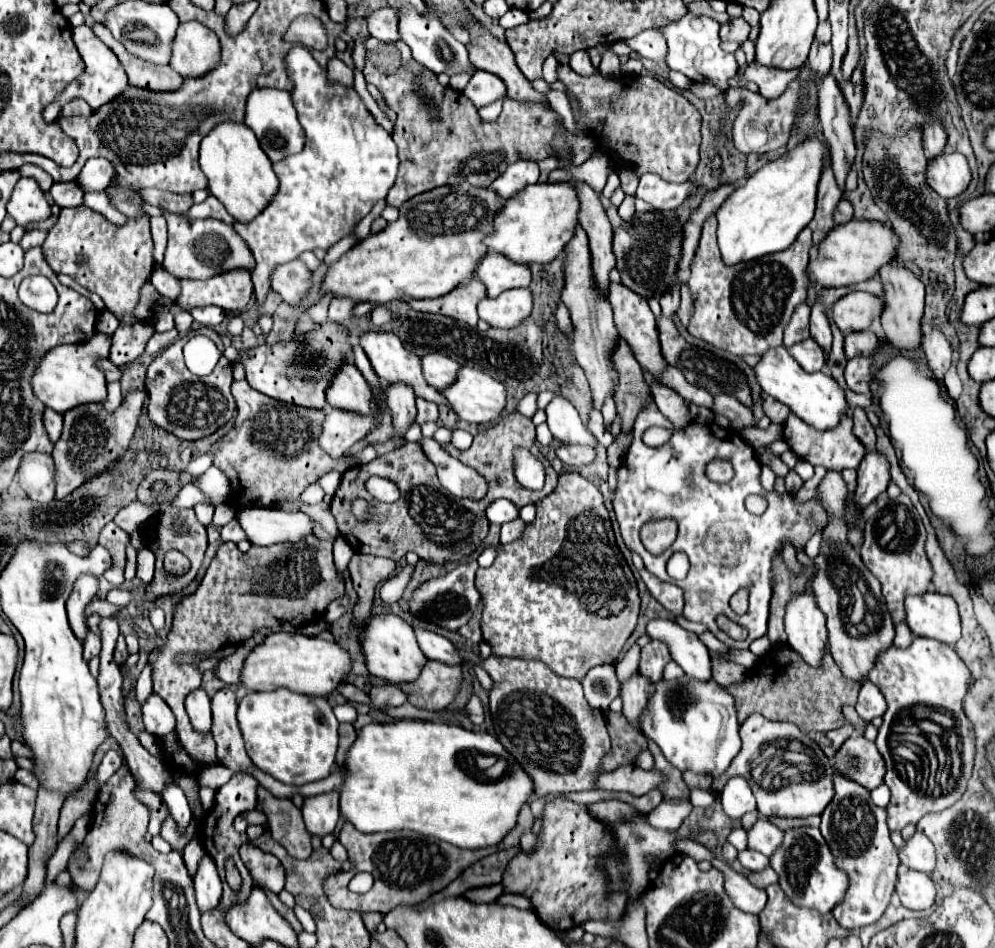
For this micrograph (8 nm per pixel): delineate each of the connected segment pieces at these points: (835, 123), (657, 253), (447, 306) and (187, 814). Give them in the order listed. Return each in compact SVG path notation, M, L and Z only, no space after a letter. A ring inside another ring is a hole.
M831 73L819 85L819 119L821 131L831 147L831 165L835 179L839 187L845 189L845 177L855 159L855 143L849 109Z
M647 211L645 215L635 215L631 223L613 231L613 253L617 257L621 283L631 291L643 295L645 299L649 297L659 299L677 281L681 243L683 221L675 211L671 213Z
M473 277L467 283L461 283L459 287L455 287L455 291L449 291L447 295L441 295L435 299L409 299L407 303L415 311L447 315L475 327L479 321L477 303L483 297L485 297L485 287L479 279Z
M171 785L165 793L165 803L167 803L167 807L169 807L169 813L173 815L173 819L177 821L177 827L179 827L179 833L181 835L185 835L185 829L189 827L189 823L191 823L191 809L189 809L189 801L187 801L187 797L185 797L185 793L181 791L181 787L179 785Z

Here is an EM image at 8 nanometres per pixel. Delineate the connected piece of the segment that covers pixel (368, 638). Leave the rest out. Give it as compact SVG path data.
M383 613L383 615L371 617L361 629L359 647L361 647L361 655L365 659L367 671L371 675L381 677L391 683L415 681L423 669L423 663L427 663L427 657L419 649L411 625L395 613Z

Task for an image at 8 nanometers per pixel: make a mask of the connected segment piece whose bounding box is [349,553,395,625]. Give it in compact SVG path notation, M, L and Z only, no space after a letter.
M363 553L353 555L349 563L349 575L359 595L359 605L355 605L353 609L357 625L363 625L371 617L371 601L375 587L381 581L385 581L393 571L395 571L393 559L383 559L377 555L363 555Z

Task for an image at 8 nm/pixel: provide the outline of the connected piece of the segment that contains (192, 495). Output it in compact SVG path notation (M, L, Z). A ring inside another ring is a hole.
M187 485L187 487L183 487L183 489L179 491L179 495L177 495L177 499L173 501L175 507L193 507L193 505L197 505L197 503L213 505L211 499L209 499L203 491L199 491L195 485Z

